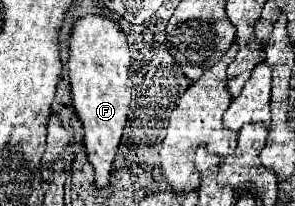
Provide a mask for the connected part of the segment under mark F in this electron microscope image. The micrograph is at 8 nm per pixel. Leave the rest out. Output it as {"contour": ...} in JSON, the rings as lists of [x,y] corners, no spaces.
{"contour":[[[85,16],[75,22],[71,40],[71,58],[69,58],[69,78],[73,92],[73,108],[85,130],[85,148],[87,160],[95,170],[95,186],[101,190],[109,184],[111,164],[115,160],[123,128],[131,110],[131,50],[127,36],[121,32],[119,24],[101,18]]]}

